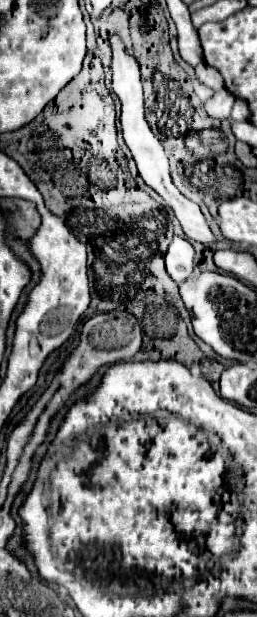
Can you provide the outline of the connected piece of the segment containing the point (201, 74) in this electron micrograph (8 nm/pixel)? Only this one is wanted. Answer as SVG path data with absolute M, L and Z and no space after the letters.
M199 64L199 66L195 66L195 72L197 72L197 78L199 78L203 84L207 84L209 88L213 88L213 90L223 88L223 78L221 78L219 70L215 70L213 66Z

